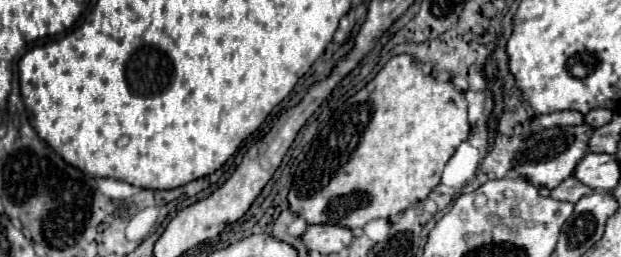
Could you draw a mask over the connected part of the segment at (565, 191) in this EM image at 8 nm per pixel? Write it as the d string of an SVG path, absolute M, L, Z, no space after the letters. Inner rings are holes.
M569 177L565 179L561 185L557 185L553 191L551 191L551 197L557 199L557 201L569 201L569 203L577 203L581 197L593 193L593 189L585 187L583 183L579 183L575 177Z

